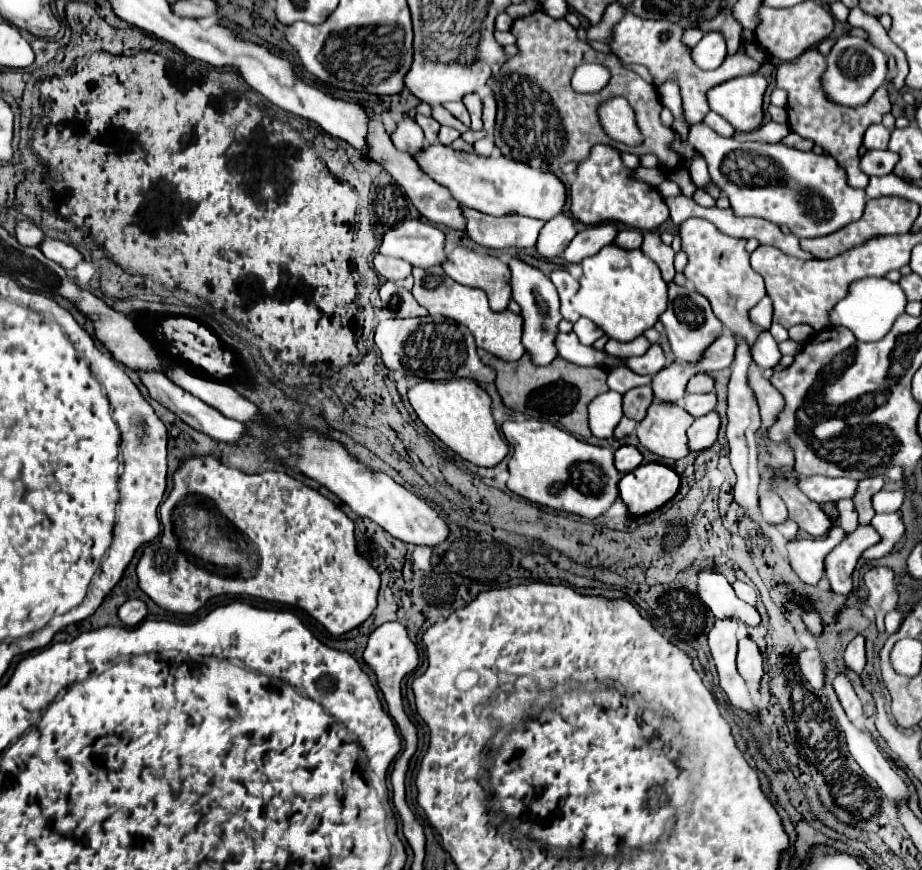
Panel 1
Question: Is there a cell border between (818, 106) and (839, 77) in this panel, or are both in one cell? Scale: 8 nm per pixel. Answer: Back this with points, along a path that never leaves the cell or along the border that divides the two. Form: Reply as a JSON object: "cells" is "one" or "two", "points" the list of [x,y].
{"cells":"two","points":[[825,57],[827,67],[824,74],[820,77],[821,86],[825,98],[837,106],[864,106],[880,87],[885,86]]}

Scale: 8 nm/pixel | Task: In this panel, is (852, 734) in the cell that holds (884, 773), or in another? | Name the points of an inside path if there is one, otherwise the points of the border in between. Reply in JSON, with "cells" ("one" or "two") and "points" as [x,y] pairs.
{"cells":"one","points":[[878,773]]}

